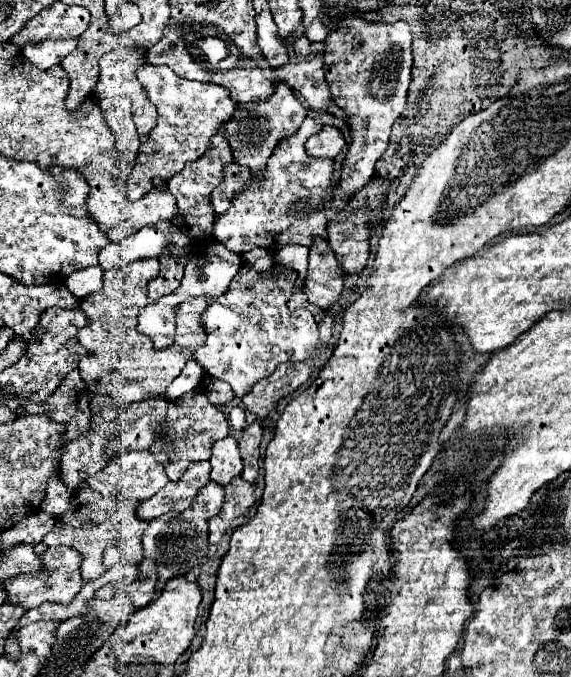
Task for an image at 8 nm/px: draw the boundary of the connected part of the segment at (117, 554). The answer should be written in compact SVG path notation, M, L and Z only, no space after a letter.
M112 546L112 548L108 548L108 552L104 552L104 566L106 566L106 570L116 566L120 560L122 560L122 550L120 548Z

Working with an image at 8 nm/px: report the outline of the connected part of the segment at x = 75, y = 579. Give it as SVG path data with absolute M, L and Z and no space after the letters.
M58 546L56 550L46 550L42 554L44 570L34 572L34 574L20 574L10 580L6 580L6 592L8 600L22 604L26 610L42 604L42 602L58 602L58 604L68 604L80 590L82 576L80 576L80 554L74 548L68 546Z

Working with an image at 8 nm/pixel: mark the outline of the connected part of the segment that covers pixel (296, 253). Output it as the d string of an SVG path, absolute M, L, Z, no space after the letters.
M286 244L284 248L280 248L280 250L274 252L274 262L298 272L298 279L294 286L294 291L298 290L300 284L302 284L302 276L307 276L308 248Z

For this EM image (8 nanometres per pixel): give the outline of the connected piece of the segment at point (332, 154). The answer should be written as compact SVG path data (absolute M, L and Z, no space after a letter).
M324 126L318 134L310 136L306 142L306 152L310 156L322 156L322 158L336 158L338 152L344 148L344 136L336 126Z

